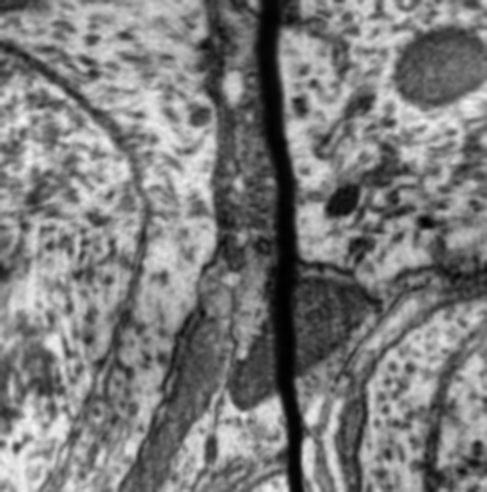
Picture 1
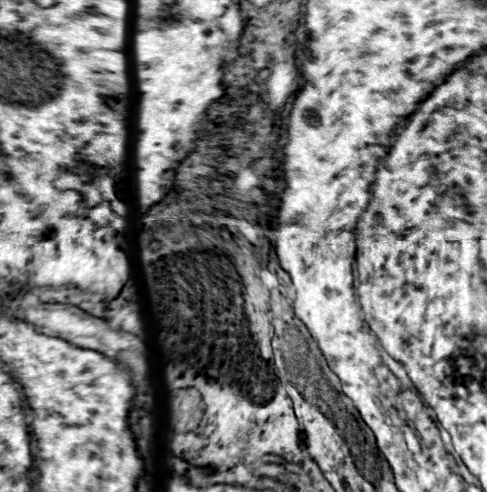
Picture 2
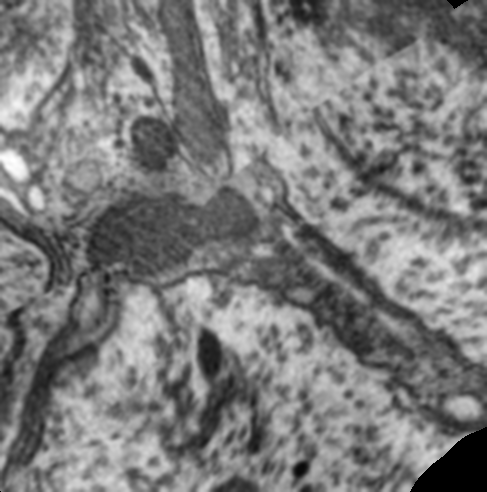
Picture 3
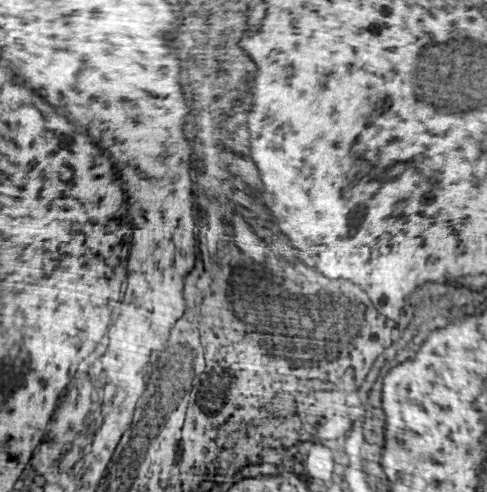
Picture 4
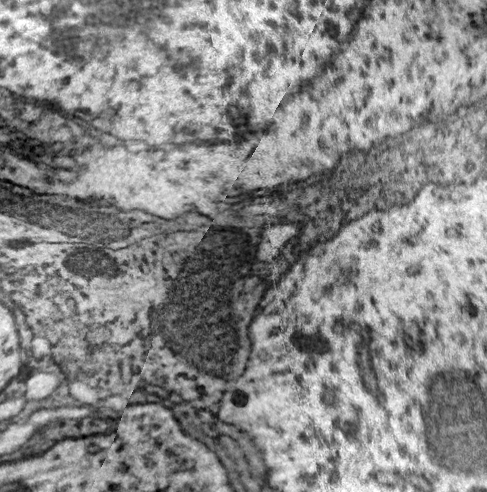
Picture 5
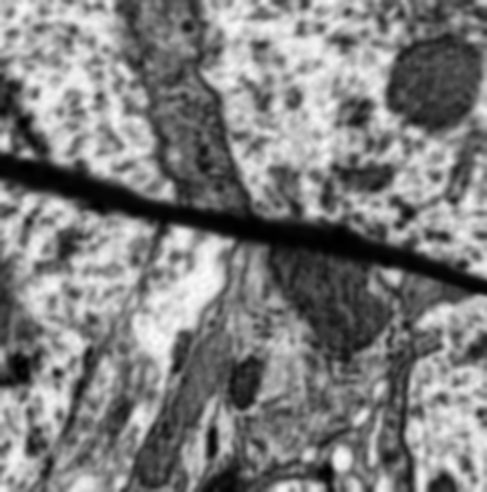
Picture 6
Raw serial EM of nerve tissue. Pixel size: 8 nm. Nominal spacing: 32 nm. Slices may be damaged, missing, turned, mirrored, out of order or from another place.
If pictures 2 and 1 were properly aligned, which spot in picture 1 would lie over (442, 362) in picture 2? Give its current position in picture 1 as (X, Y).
(57, 362)

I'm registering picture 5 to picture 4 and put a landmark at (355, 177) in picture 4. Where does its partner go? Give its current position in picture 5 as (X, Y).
(353, 331)

